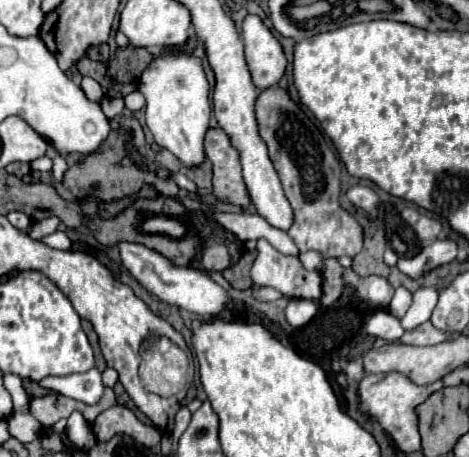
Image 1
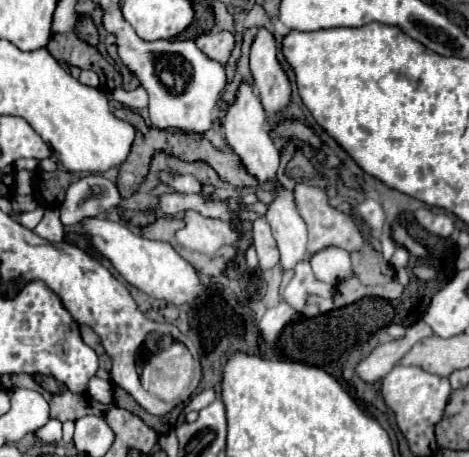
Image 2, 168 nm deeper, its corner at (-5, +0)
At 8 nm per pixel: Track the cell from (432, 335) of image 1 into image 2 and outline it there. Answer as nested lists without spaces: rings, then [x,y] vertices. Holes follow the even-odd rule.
[[[422,320],[412,324],[406,332],[404,338],[400,340],[390,340],[386,344],[380,344],[372,350],[372,354],[368,358],[364,358],[356,368],[354,368],[354,374],[362,380],[362,382],[376,382],[376,380],[382,380],[398,362],[400,358],[422,338],[430,336],[432,330],[428,328],[428,324],[424,324]]]

